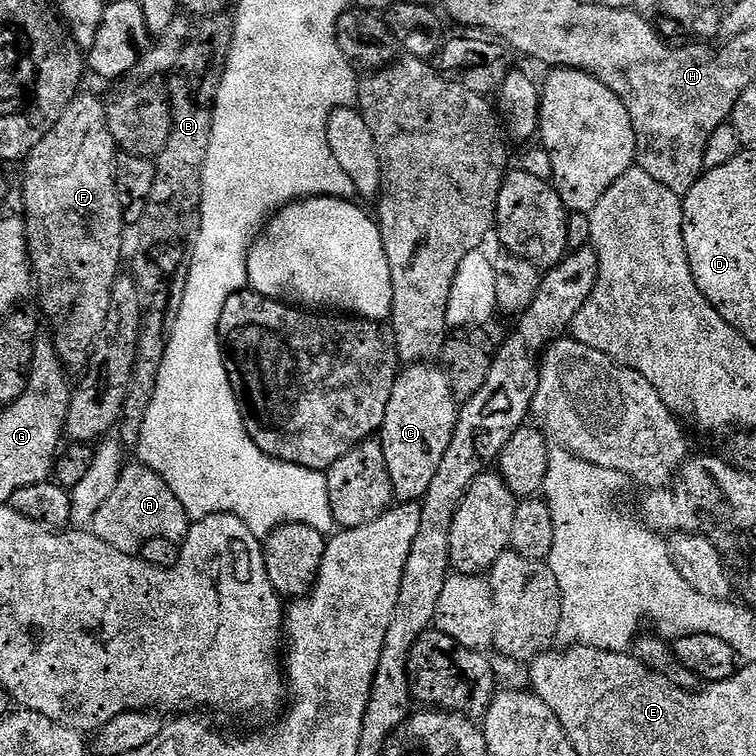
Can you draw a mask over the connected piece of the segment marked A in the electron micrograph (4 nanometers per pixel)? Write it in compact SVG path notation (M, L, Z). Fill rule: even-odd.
M128 464L120 475L118 485L95 514L90 526L93 535L107 545L114 546L122 553L133 553L133 550L140 550L136 548L142 547L144 543L154 540L169 539L176 544L183 543L191 525L185 506L170 490L170 486L160 484L158 474Z

